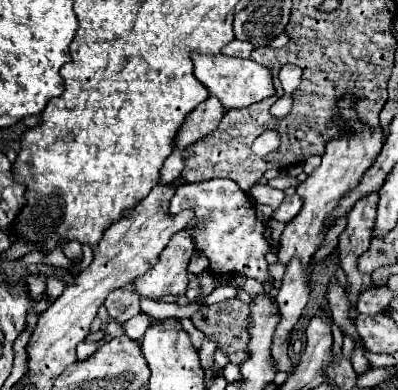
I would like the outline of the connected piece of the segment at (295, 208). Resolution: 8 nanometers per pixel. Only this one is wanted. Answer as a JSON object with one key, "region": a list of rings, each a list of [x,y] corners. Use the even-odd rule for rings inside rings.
{"region":[[[285,196],[285,200],[281,202],[281,206],[273,212],[273,218],[287,224],[289,220],[293,220],[297,216],[297,212],[301,210],[301,198],[295,196]]]}

